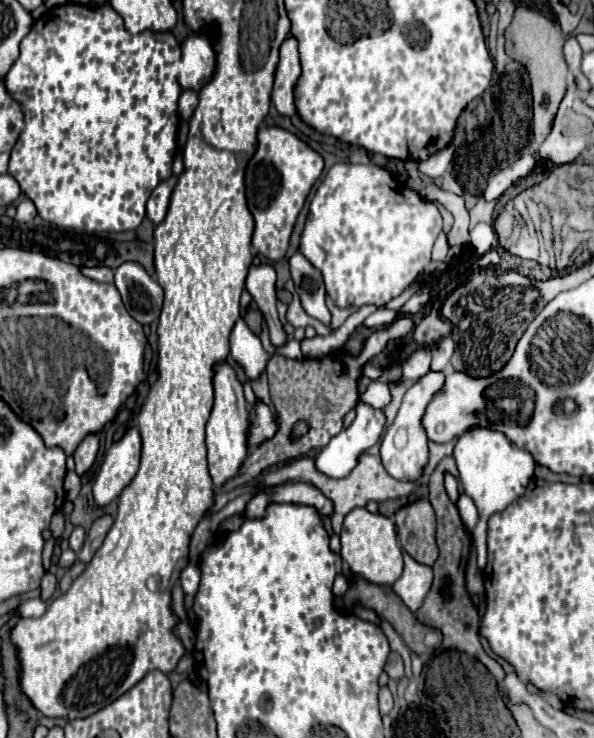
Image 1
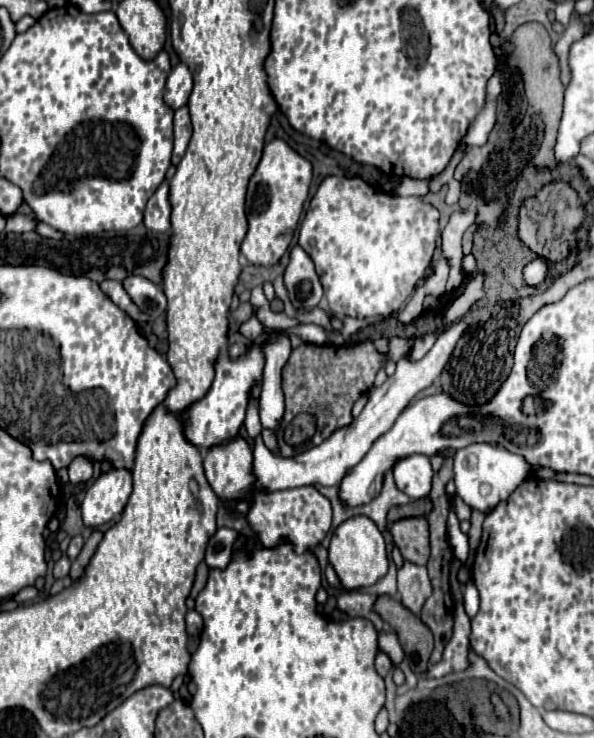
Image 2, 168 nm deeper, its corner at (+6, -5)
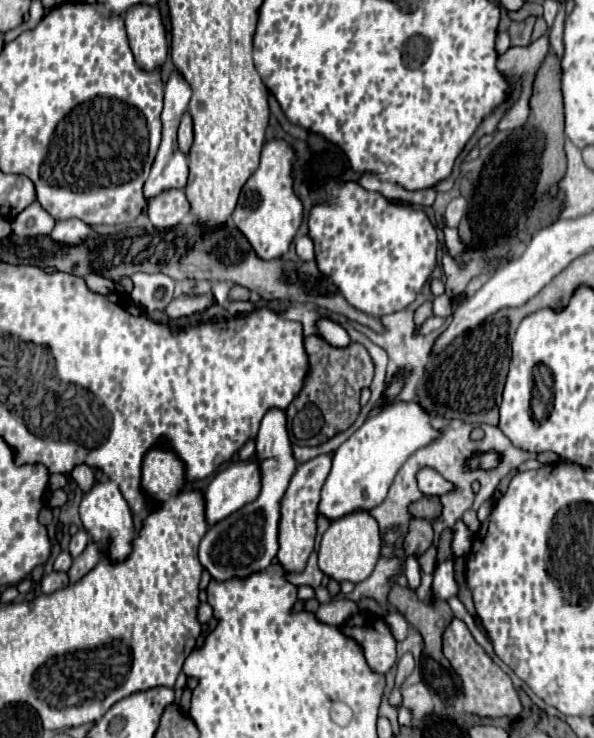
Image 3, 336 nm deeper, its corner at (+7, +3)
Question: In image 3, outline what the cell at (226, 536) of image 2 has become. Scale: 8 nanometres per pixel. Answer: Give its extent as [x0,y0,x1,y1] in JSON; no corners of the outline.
[198,409,296,581]

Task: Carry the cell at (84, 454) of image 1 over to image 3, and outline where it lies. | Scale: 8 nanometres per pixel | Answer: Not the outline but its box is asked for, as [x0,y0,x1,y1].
[70,465,94,493]

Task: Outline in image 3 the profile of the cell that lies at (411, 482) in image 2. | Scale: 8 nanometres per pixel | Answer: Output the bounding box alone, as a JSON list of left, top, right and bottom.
[416,467,454,497]

